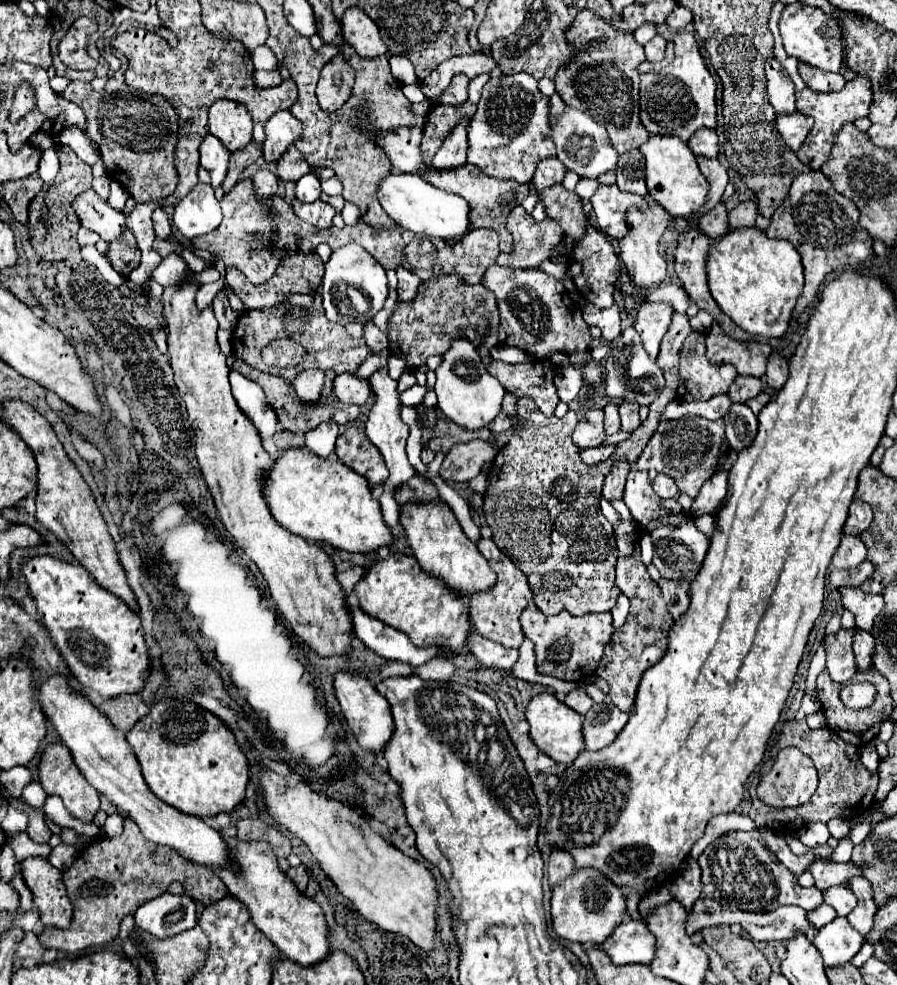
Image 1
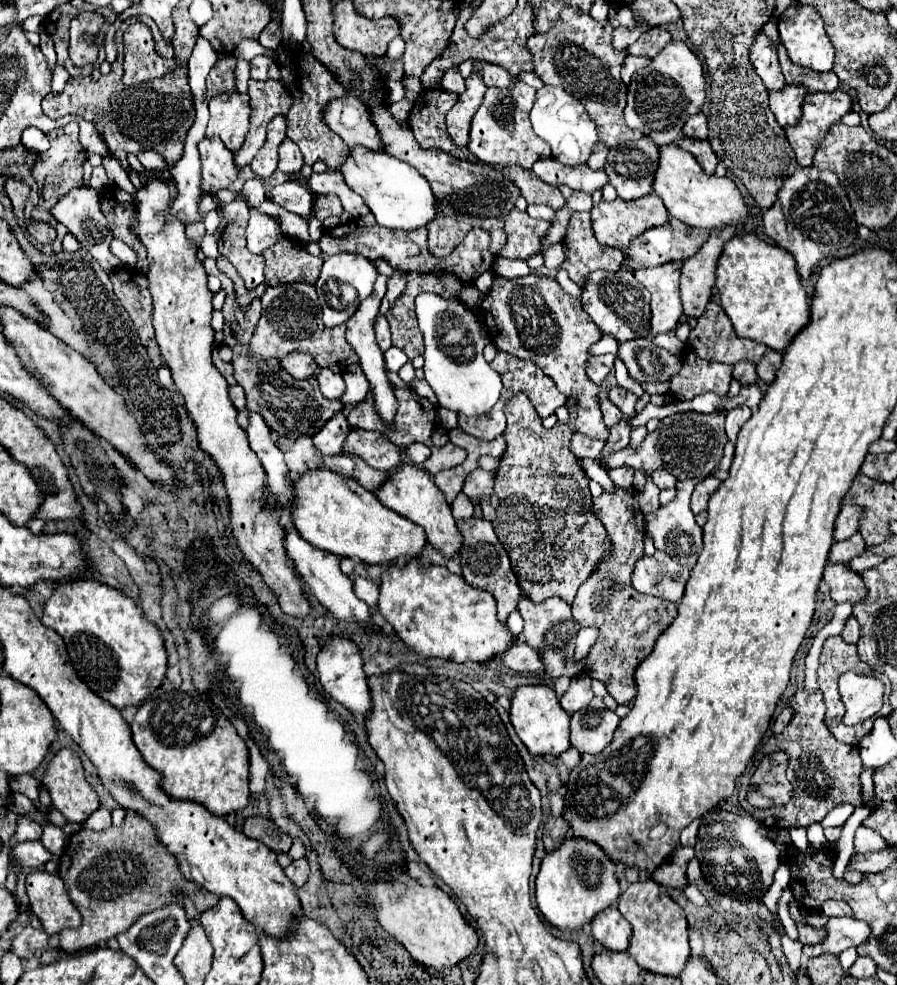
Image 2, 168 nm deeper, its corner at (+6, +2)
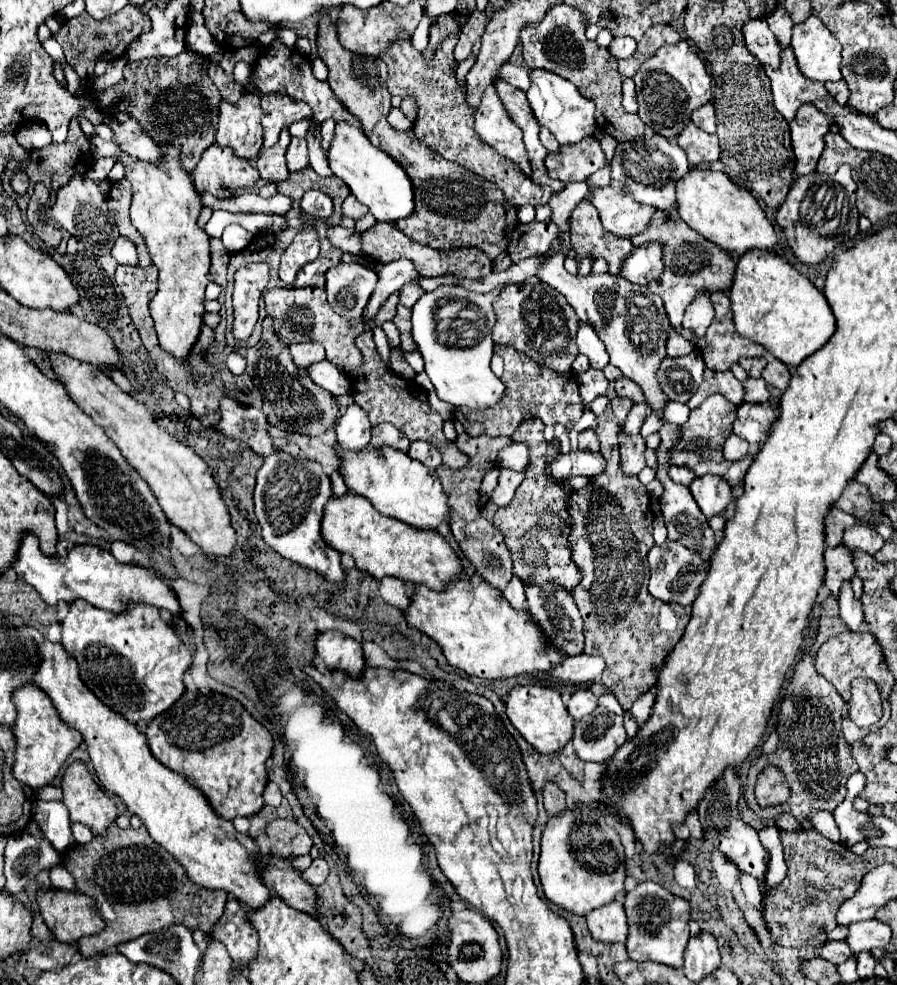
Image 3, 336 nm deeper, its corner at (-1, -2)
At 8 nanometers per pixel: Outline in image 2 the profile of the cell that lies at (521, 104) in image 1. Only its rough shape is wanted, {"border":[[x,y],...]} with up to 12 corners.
{"border":[[488,88],[470,152],[486,164],[532,168],[550,158],[532,132],[536,90]]}

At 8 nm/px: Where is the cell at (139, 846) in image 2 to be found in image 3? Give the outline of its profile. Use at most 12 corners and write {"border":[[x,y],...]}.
{"border":[[111,824],[63,866],[97,902],[83,958],[175,922],[209,932],[227,892],[193,884],[145,826]]}

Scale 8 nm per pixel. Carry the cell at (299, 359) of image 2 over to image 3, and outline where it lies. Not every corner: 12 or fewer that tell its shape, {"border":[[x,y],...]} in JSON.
{"border":[[303,342],[291,346],[297,368],[309,368],[325,360],[321,344]]}

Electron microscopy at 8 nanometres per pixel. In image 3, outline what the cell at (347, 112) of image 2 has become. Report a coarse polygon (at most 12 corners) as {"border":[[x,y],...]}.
{"border":[[275,40],[255,64],[263,94],[287,94],[313,108],[313,120],[361,122],[311,74],[311,64]]}

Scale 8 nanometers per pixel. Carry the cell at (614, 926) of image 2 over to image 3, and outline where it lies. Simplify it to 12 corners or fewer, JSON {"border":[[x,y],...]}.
{"border":[[621,902],[585,916],[601,942],[627,942],[629,924]]}

